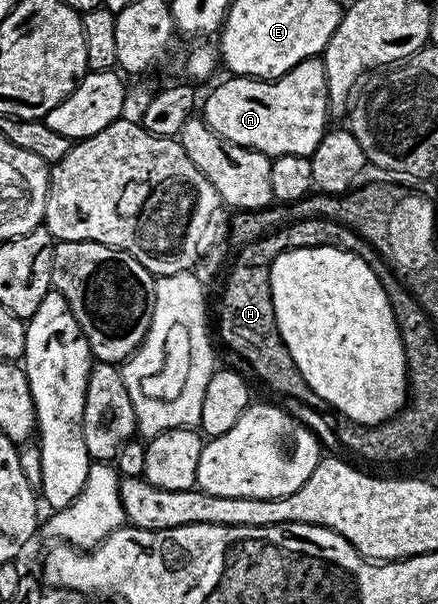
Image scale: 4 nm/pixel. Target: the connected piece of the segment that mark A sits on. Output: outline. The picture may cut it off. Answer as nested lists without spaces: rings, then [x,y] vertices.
[[[322,57],[306,58],[274,80],[227,76],[220,86],[212,88],[204,102],[202,99],[201,117],[217,136],[253,148],[270,159],[282,154],[310,156],[329,126],[327,77]]]

